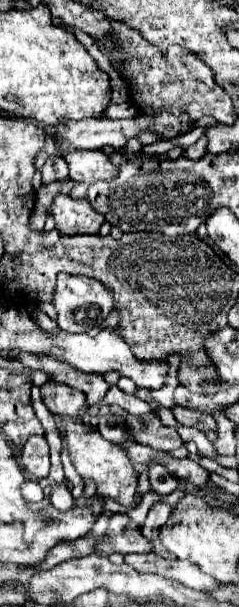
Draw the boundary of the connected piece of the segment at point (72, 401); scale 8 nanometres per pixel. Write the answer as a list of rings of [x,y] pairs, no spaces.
[[[53,380],[41,386],[41,394],[43,394],[43,402],[47,404],[49,412],[57,414],[57,416],[77,418],[79,408],[85,404],[85,394],[83,392],[79,392],[71,386],[53,382]]]

